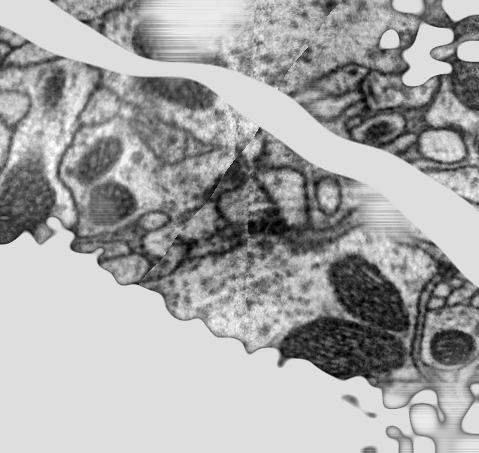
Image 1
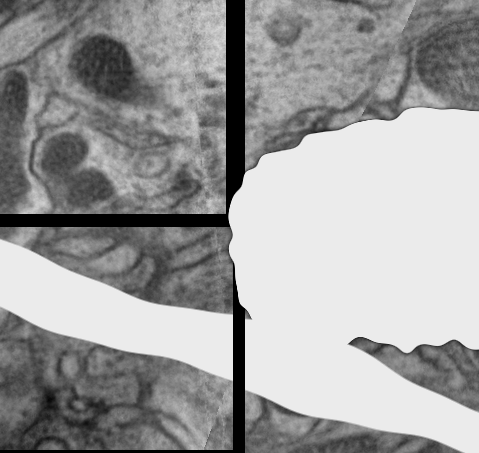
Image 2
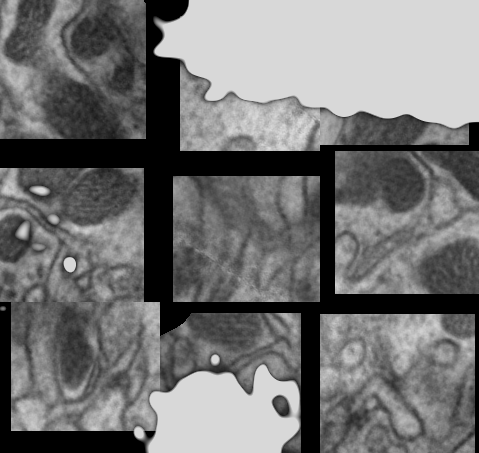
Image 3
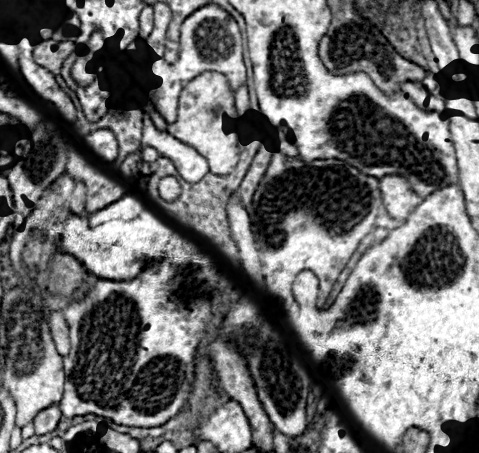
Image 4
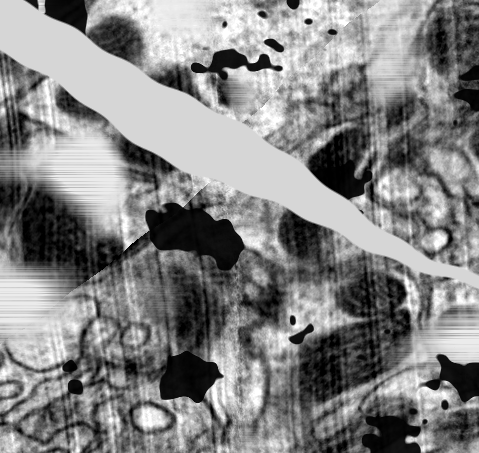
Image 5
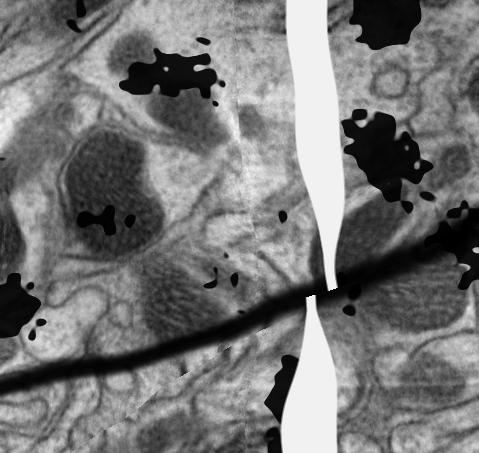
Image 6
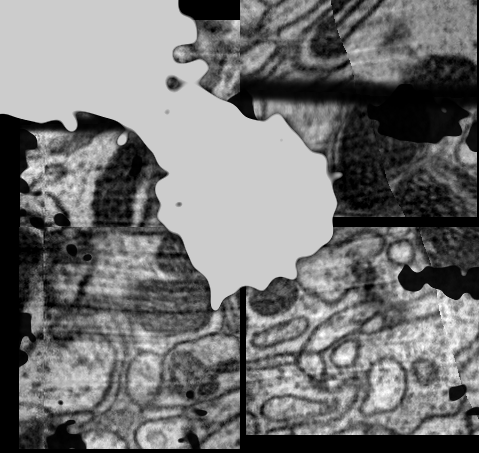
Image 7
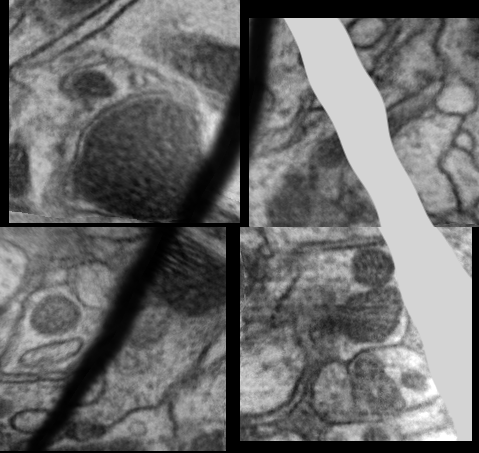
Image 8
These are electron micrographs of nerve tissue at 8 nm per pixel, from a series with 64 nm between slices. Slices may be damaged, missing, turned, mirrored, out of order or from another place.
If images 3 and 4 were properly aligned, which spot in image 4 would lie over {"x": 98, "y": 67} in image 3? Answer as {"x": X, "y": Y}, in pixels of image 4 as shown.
{"x": 361, "y": 74}

